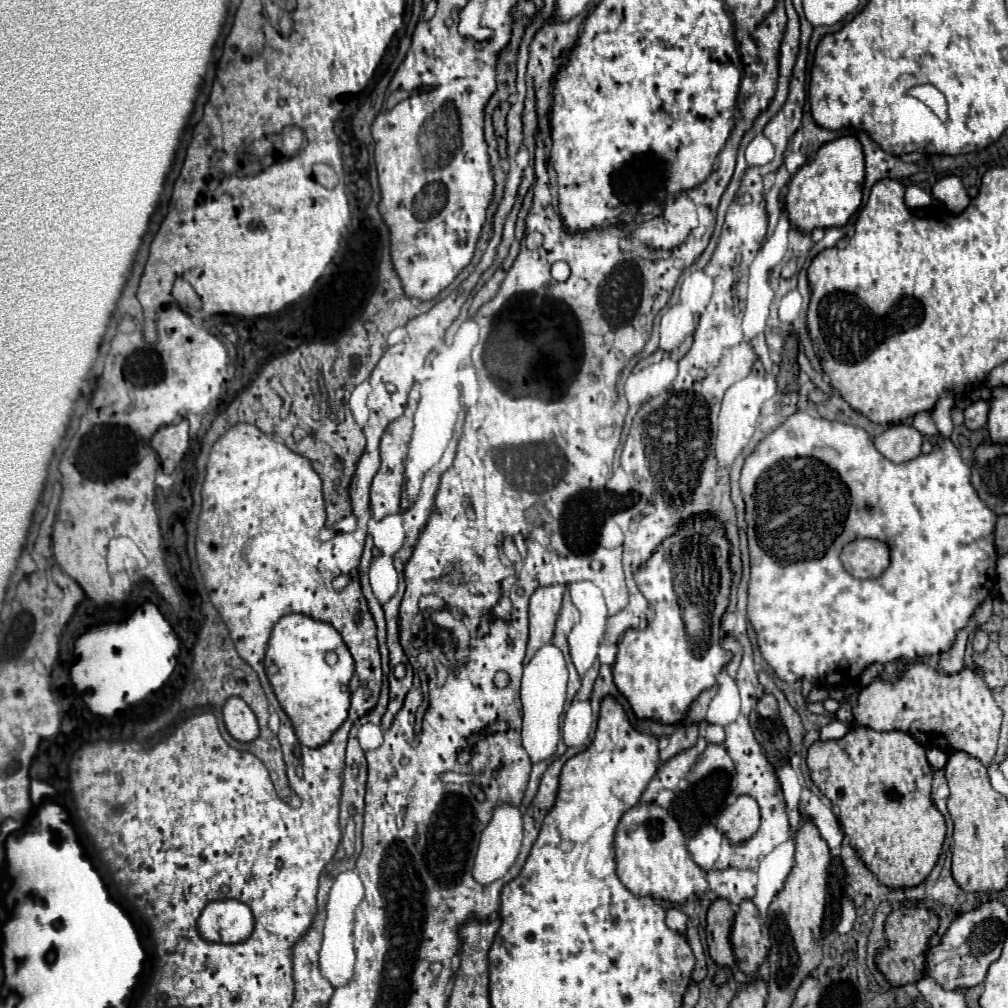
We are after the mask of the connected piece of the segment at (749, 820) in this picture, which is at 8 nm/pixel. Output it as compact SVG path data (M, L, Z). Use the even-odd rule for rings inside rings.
M742 795L728 805L716 821L716 829L726 835L730 843L744 843L744 839L750 839L758 831L758 825L760 809L758 803L748 795Z

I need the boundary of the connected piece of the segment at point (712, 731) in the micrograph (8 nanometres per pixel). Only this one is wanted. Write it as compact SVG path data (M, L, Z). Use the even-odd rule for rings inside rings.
M708 725L706 727L706 737L704 737L708 743L724 743L724 729L720 725Z

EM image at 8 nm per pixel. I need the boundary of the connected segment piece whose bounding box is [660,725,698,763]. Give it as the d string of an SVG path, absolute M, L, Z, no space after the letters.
M698 725L690 727L678 727L676 733L670 737L670 743L664 751L660 751L660 763L672 759L672 755L678 755L680 751L686 751L688 747L694 747L698 739Z

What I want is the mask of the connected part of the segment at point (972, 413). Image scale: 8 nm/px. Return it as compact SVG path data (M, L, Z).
M974 401L970 403L966 409L964 409L964 425L972 431L978 431L986 425L986 419L988 419L988 401Z

